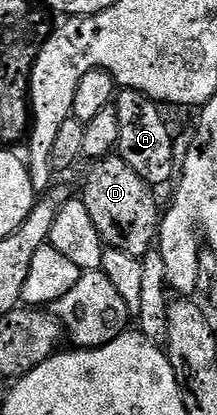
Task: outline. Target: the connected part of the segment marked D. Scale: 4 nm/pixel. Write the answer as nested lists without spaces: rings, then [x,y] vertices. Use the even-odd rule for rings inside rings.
[[[107,156],[97,159],[94,166],[86,174],[86,183],[82,186],[80,197],[84,208],[88,208],[88,216],[92,216],[92,224],[96,224],[96,232],[100,232],[103,243],[111,250],[128,252],[133,258],[143,259],[150,249],[155,245],[158,237],[158,224],[160,221],[160,206],[154,199],[155,191],[122,158]]]

